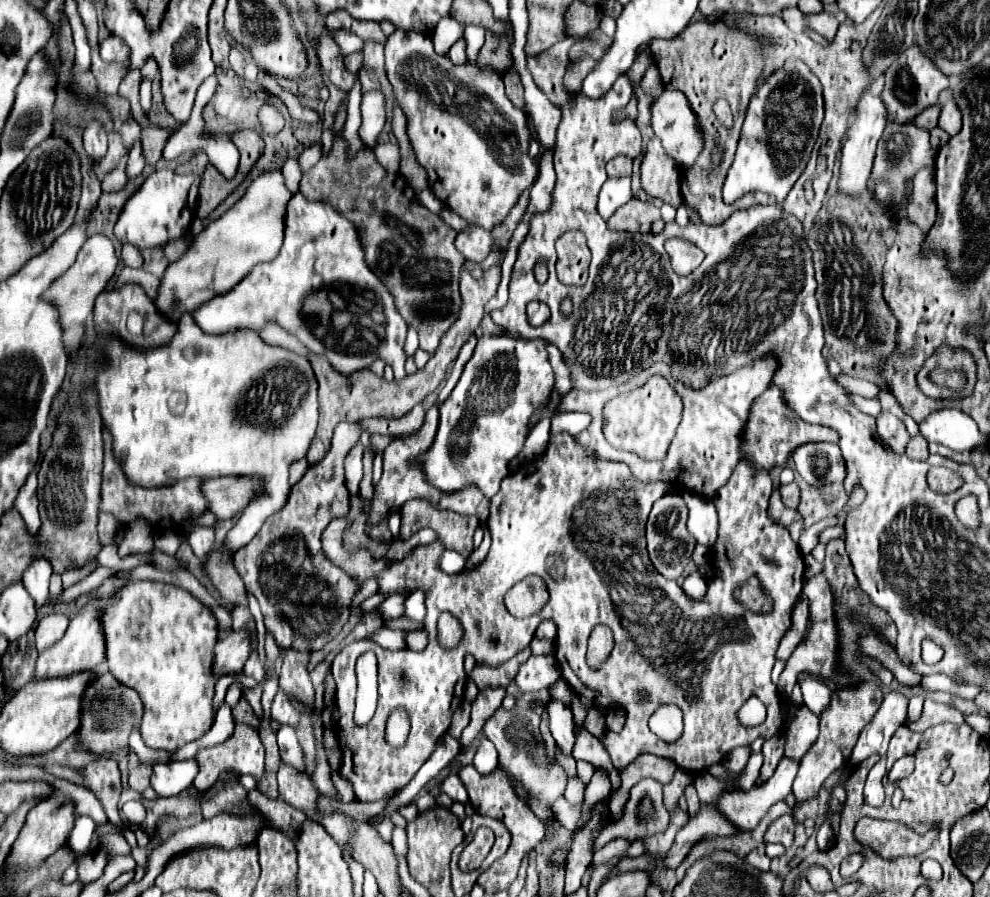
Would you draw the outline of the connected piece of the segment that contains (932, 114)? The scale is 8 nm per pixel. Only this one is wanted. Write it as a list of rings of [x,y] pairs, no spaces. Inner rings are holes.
[[[938,105],[930,106],[909,123],[930,131],[937,126],[939,115],[940,107]]]

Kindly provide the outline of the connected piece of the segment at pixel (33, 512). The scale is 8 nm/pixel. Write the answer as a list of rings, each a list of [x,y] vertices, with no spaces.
[[[38,464],[32,468],[32,472],[28,474],[24,486],[20,488],[18,496],[16,496],[16,502],[14,502],[14,508],[22,514],[26,526],[36,532],[40,528],[40,518],[38,518],[38,500],[36,500],[36,480],[38,476]]]

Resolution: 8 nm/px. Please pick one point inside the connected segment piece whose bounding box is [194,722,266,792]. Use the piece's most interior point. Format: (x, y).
(243, 753)

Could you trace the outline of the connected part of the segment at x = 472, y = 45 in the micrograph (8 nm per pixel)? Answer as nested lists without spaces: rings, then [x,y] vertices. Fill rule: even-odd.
[[[470,24],[464,30],[464,38],[466,38],[466,54],[468,54],[468,62],[476,62],[476,54],[484,44],[484,28]]]

